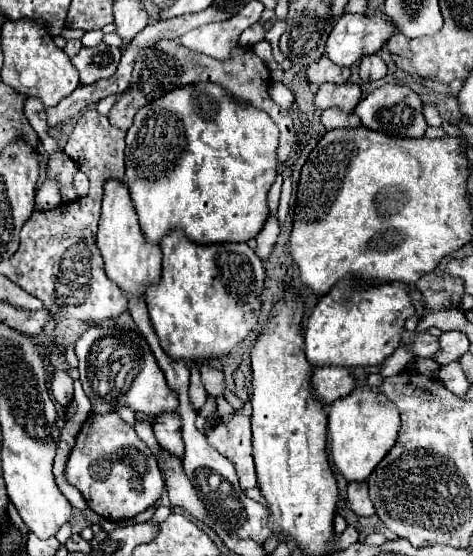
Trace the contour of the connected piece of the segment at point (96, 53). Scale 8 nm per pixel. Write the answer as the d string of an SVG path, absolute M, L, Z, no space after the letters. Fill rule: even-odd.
M104 43L96 47L82 47L78 55L72 57L72 65L80 71L80 83L92 85L98 79L108 79L116 73L120 63L120 49L108 47Z

